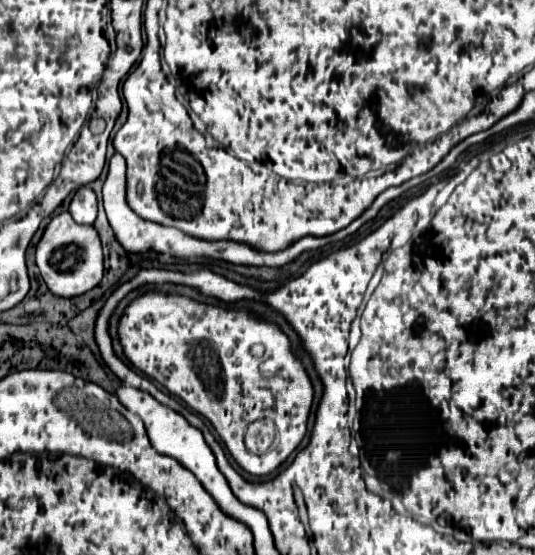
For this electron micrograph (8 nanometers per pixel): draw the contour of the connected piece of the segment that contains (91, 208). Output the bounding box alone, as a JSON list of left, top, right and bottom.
[70,186,98,224]

